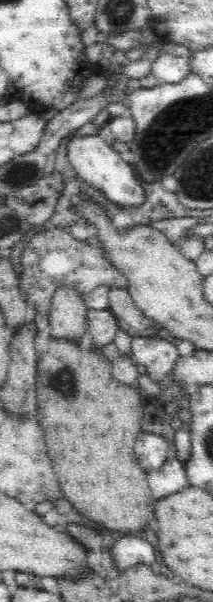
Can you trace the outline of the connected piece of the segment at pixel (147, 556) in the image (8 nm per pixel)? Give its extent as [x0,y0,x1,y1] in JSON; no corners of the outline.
[111,536,155,572]

